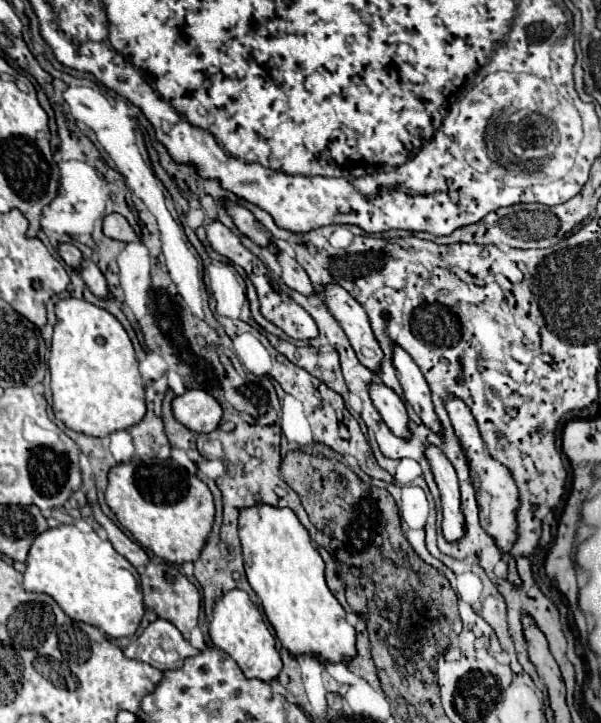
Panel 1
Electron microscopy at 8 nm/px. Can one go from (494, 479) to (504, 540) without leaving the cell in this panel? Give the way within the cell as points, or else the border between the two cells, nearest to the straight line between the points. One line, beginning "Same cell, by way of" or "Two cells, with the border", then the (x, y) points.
Same cell, by way of (505, 505)

